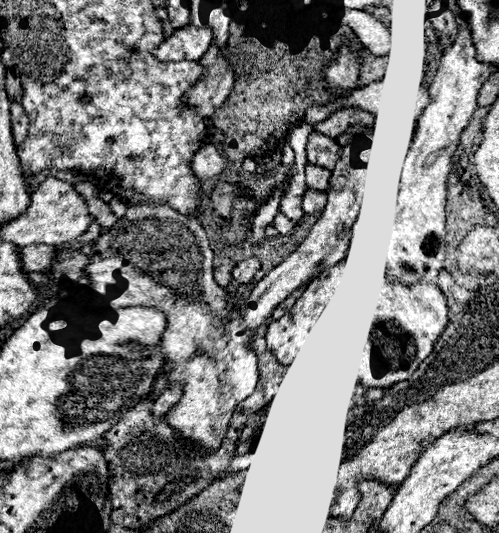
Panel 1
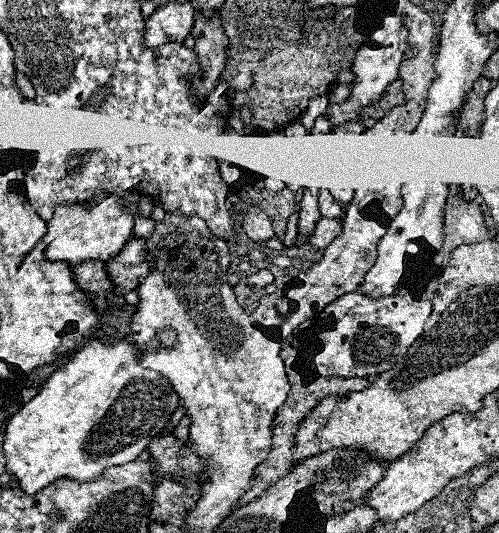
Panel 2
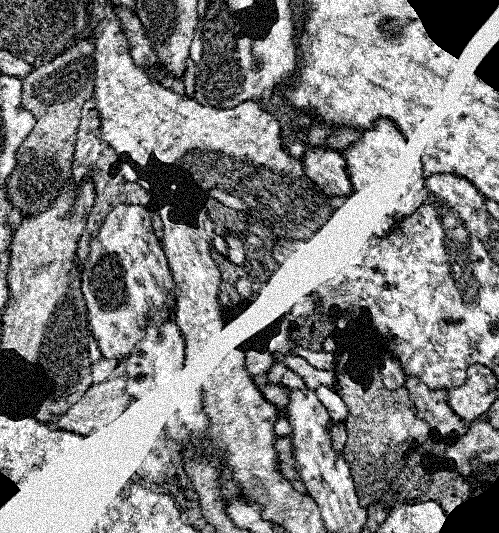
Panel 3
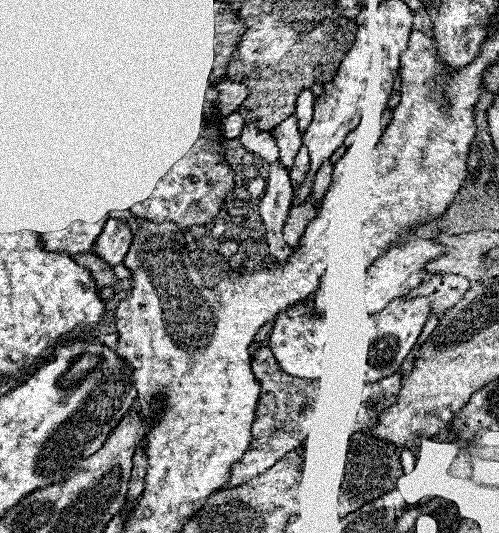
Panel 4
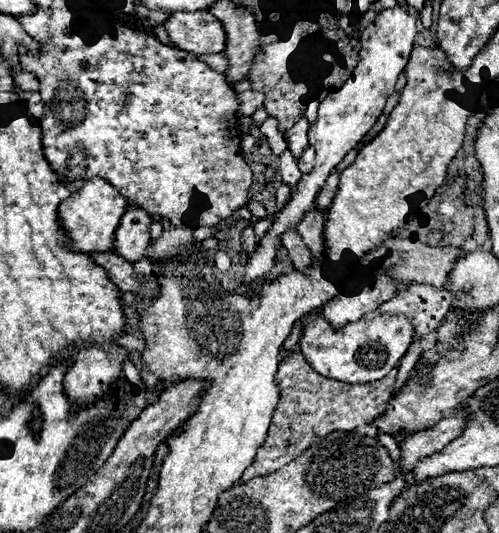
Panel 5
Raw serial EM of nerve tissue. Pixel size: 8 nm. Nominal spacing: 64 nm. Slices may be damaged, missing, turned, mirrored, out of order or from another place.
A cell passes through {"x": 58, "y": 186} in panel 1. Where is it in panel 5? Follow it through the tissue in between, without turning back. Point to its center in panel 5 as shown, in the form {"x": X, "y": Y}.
{"x": 91, "y": 215}

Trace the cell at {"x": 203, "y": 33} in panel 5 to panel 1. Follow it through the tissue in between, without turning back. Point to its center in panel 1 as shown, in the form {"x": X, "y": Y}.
{"x": 192, "y": 43}

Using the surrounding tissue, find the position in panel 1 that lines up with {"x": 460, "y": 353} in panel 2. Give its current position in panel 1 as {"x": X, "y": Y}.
{"x": 478, "y": 360}

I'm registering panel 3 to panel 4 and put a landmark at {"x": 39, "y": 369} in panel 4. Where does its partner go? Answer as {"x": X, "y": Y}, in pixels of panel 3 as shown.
{"x": 287, "y": 17}

